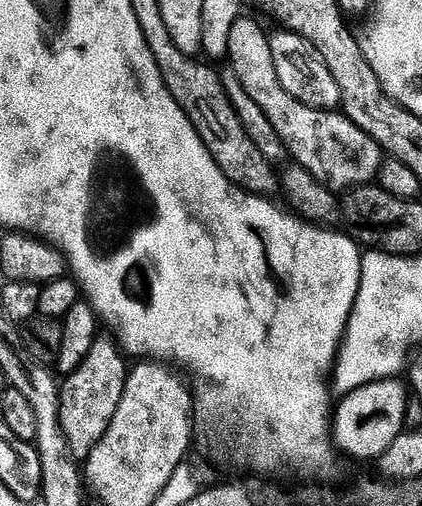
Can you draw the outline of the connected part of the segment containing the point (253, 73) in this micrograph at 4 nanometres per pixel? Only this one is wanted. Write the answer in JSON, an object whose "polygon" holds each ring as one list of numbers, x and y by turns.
{"polygon":[[246,17,236,20,229,32,227,54,229,65,237,69,237,77,241,77,241,85,245,85,245,93,249,93,249,97,253,97,257,105,261,105,265,117,273,121,273,129,277,133,280,144,295,158,292,160,298,166,306,168,318,183,322,183,324,187,330,187,332,192,346,193,352,187,362,187,378,180,379,170,382,169,385,158,383,148,377,145,377,141,373,141,373,137,369,137,369,133,365,133,354,121,338,110,319,111,315,107,297,101,283,88,277,77,277,69,273,65,273,53,268,32,263,32,263,27,257,20,246,19]]}

